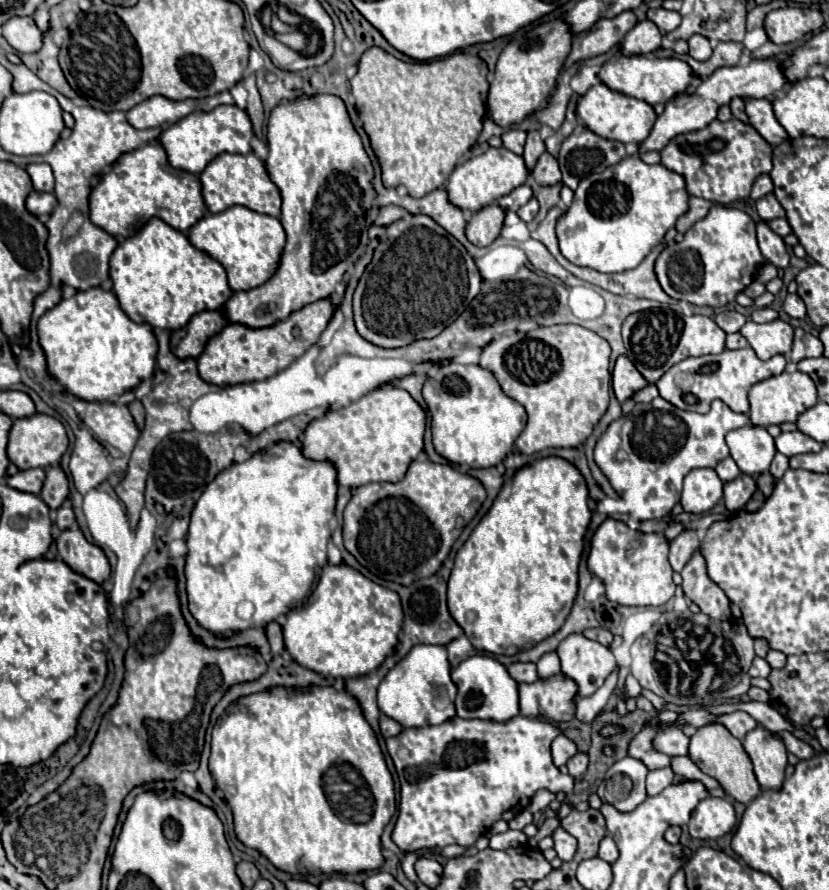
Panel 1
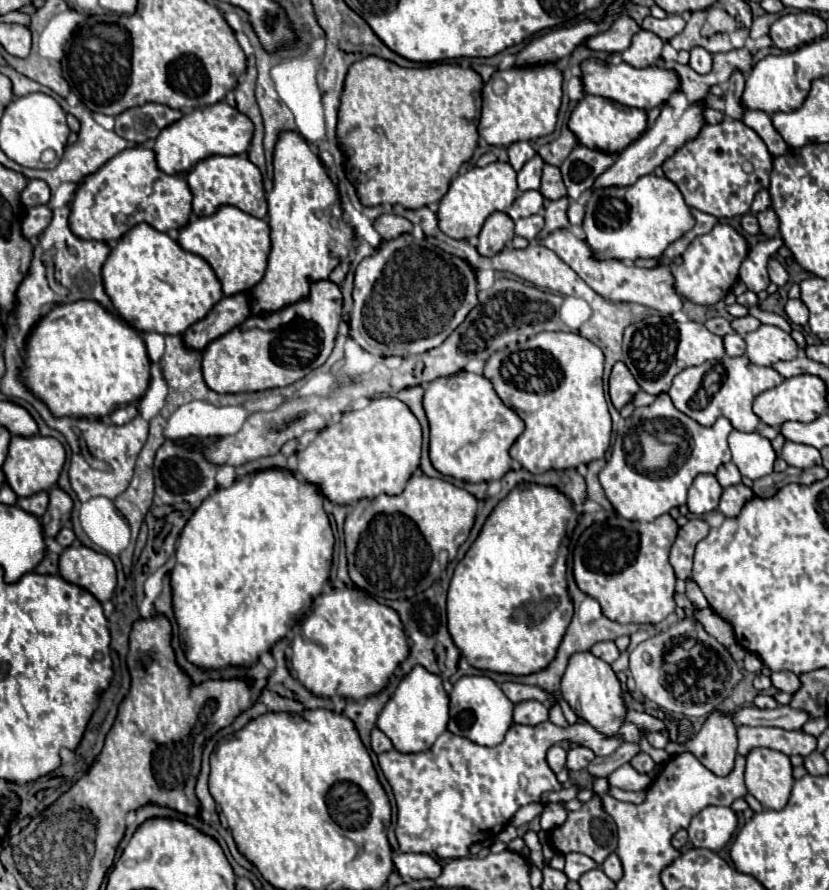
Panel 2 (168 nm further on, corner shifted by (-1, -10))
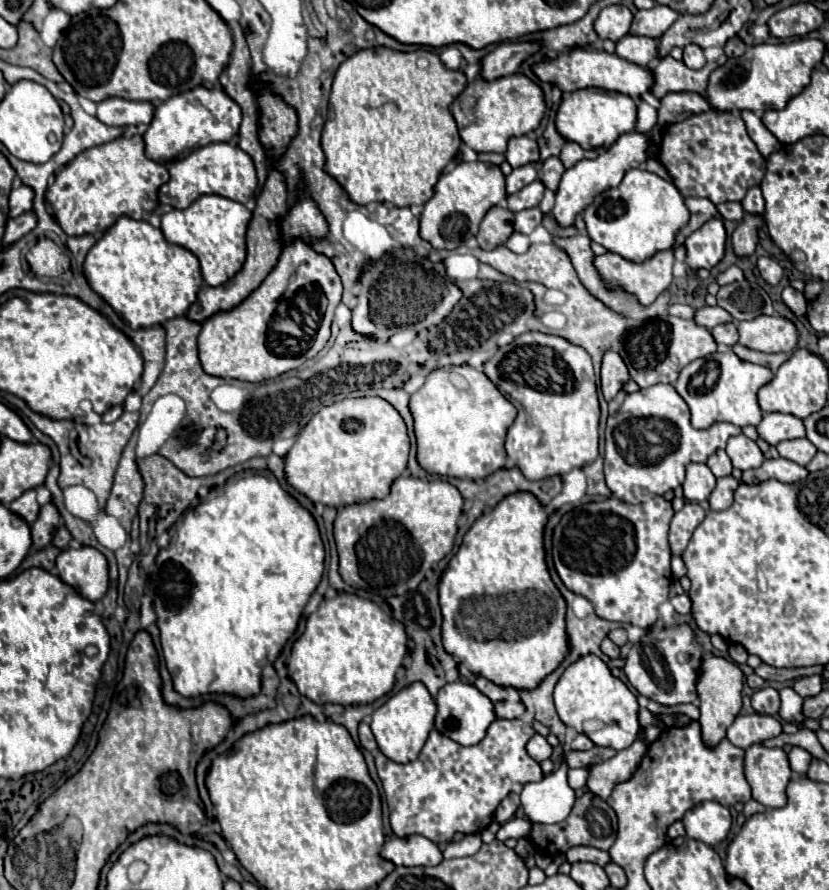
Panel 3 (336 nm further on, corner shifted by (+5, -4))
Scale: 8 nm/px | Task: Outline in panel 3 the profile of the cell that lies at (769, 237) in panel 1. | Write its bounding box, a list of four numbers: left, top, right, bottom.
[757,256,783,286]

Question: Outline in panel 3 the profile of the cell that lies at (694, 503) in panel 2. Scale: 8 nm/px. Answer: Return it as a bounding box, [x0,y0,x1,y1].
[683,464,715,502]

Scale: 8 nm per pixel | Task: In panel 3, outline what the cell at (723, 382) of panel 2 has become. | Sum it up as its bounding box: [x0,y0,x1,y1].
[675,352,773,428]

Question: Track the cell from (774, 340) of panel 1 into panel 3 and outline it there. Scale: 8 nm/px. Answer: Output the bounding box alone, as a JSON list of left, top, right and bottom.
[739,316,799,354]

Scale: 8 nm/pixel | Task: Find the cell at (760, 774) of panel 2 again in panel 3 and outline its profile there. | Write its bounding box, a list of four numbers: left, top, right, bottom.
[745,744,791,808]

